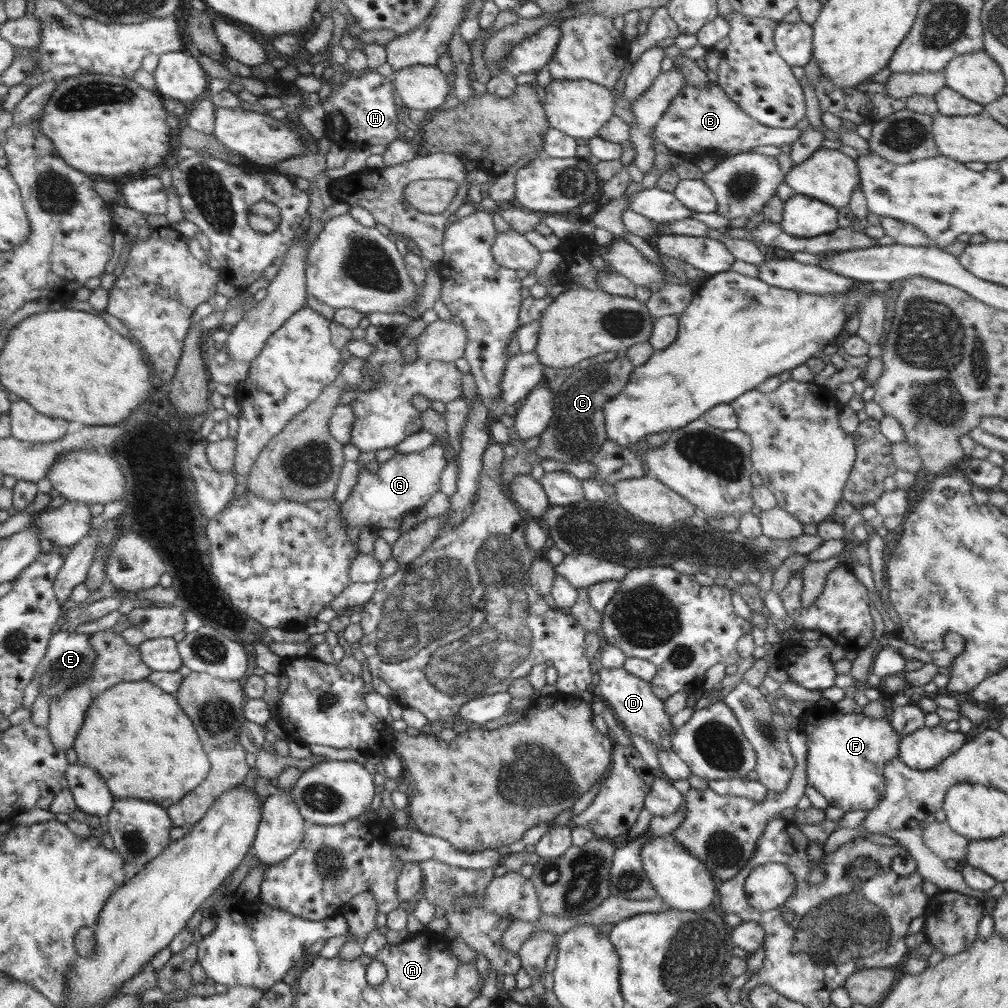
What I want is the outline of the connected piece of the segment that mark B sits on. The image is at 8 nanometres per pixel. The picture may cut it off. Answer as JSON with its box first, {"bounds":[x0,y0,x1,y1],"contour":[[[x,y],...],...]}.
{"bounds":[653,82,802,162],"contour":[[[710,82],[710,86],[708,86],[706,90],[698,90],[698,88],[694,88],[694,86],[688,84],[684,86],[684,88],[678,92],[676,98],[672,99],[667,112],[653,129],[653,134],[656,135],[656,139],[664,144],[664,146],[668,147],[669,150],[680,152],[683,154],[685,160],[696,162],[706,156],[712,156],[712,154],[716,154],[718,158],[722,159],[749,152],[749,150],[752,150],[755,146],[779,147],[782,146],[782,144],[792,144],[800,138],[802,125],[788,129],[761,126],[758,124],[758,121],[754,121],[744,114],[740,106],[734,104],[734,102],[724,94],[724,90],[720,88],[716,82]]]}

